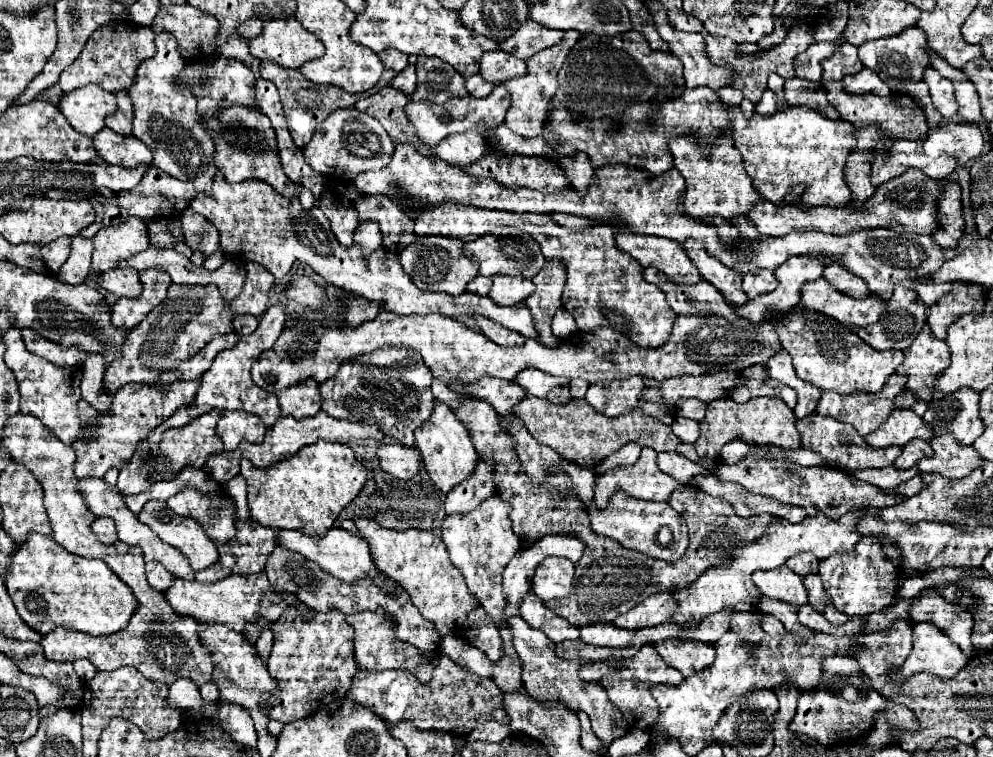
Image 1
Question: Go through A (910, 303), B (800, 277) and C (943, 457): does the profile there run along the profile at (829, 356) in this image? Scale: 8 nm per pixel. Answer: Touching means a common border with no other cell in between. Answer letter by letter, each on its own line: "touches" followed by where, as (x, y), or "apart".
A: touches (868, 343)
B: touches (781, 315)
C: apart

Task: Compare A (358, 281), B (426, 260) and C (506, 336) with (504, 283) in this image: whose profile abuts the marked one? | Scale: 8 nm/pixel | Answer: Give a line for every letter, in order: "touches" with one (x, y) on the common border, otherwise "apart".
A: touches (503, 305)
B: apart
C: apart

